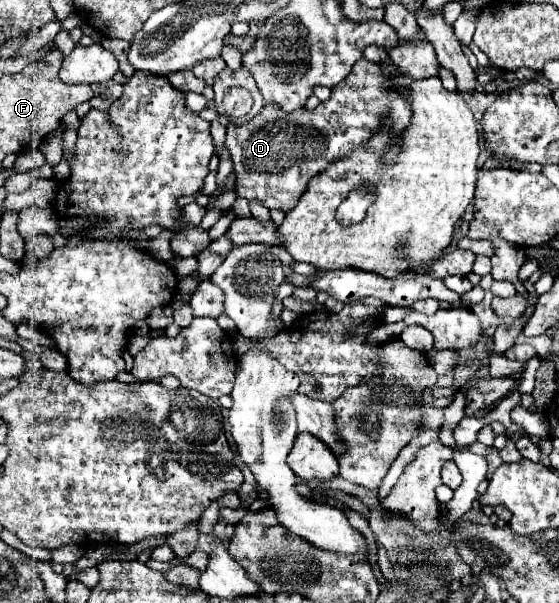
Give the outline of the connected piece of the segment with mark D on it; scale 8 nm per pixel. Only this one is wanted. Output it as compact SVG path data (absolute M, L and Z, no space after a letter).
M402 41L394 47L390 63L396 67L396 77L386 77L378 63L360 57L348 79L332 89L330 101L320 103L313 110L300 108L284 113L276 105L266 105L246 125L230 123L226 147L236 173L236 197L248 201L258 199L270 211L280 209L288 213L300 201L310 177L322 173L332 161L348 157L386 125L390 127L392 137L402 135L410 123L412 105L398 93L398 89L416 79L436 77L438 59L428 41Z

